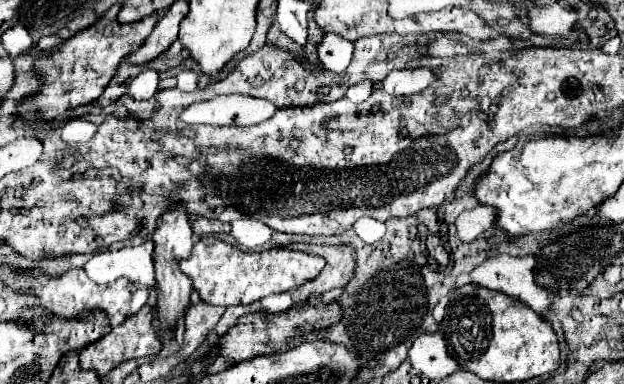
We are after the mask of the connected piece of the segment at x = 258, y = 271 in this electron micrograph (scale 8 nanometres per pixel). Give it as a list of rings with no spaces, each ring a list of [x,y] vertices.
[[[202,237],[194,249],[190,259],[180,261],[182,273],[192,277],[194,289],[202,297],[204,303],[210,305],[250,305],[260,301],[262,297],[284,293],[294,287],[304,285],[306,281],[314,279],[324,269],[324,259],[292,249],[268,249],[262,253],[244,253],[220,239]]]

